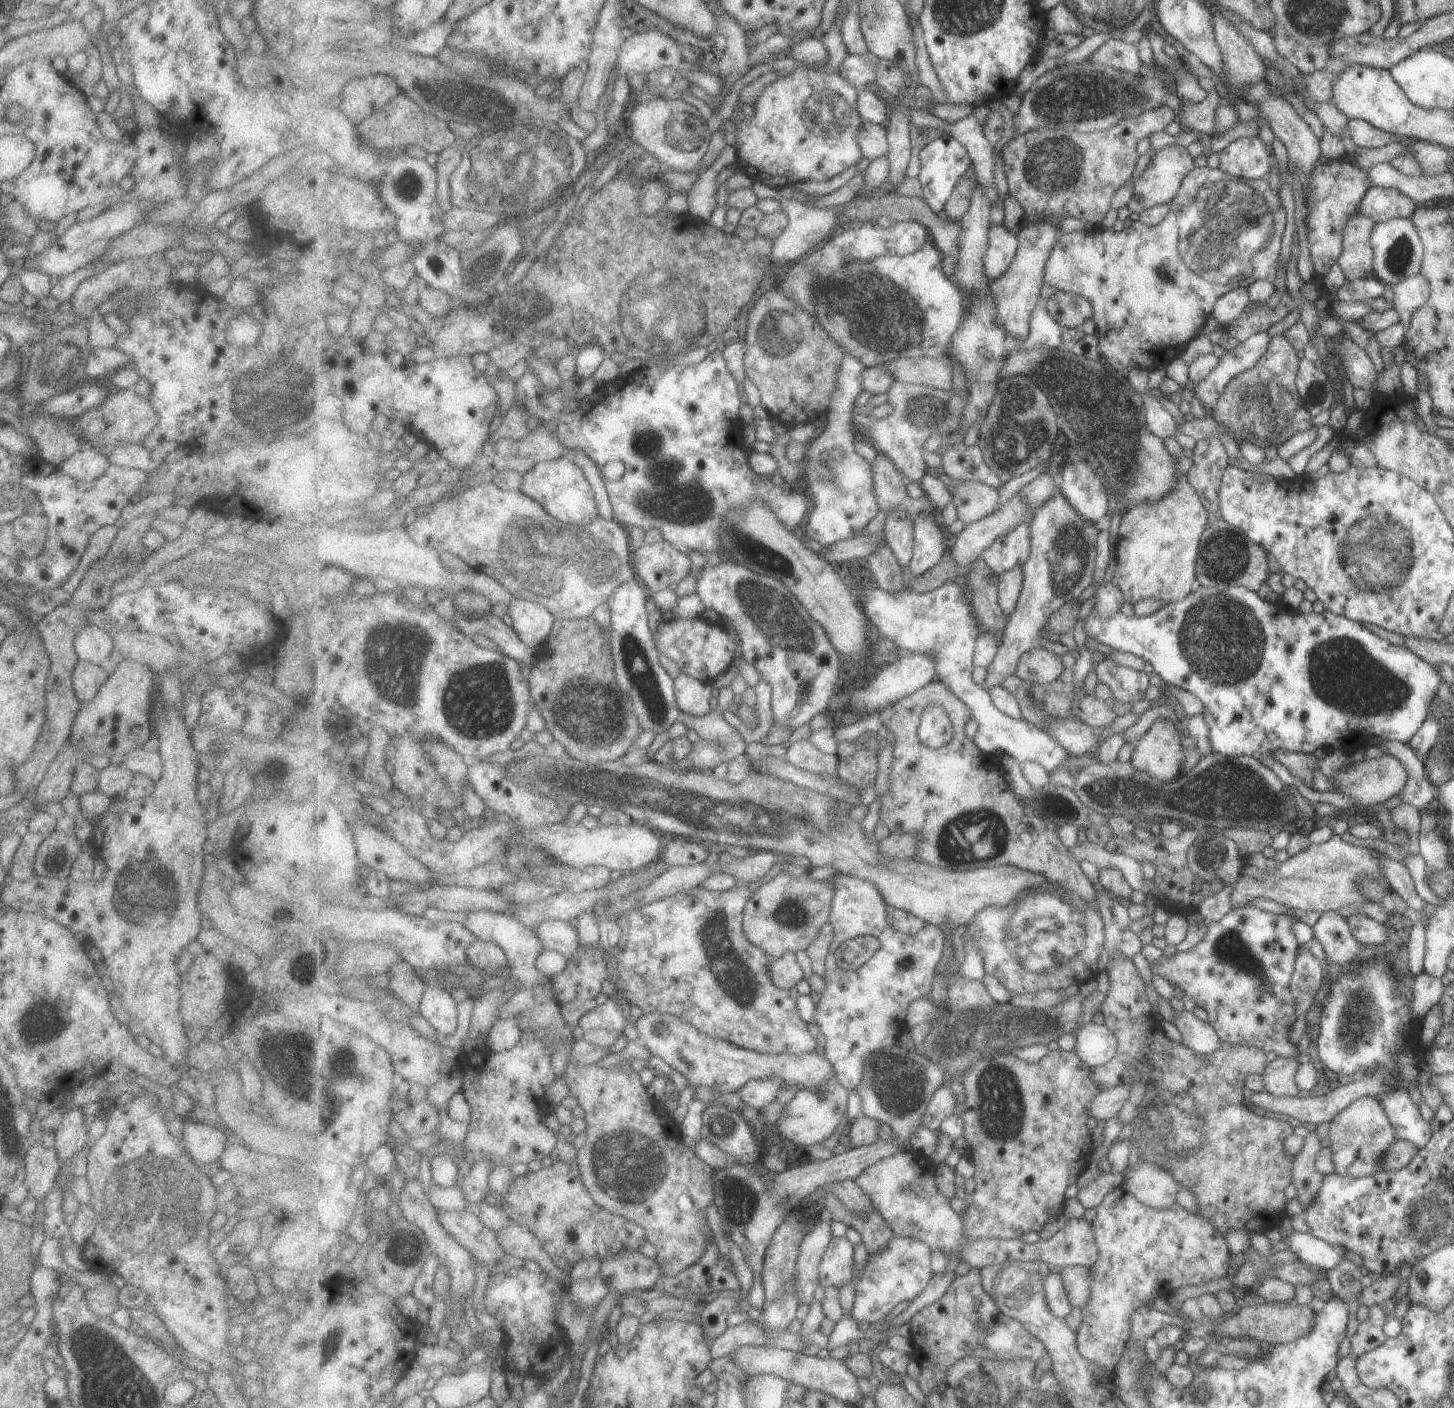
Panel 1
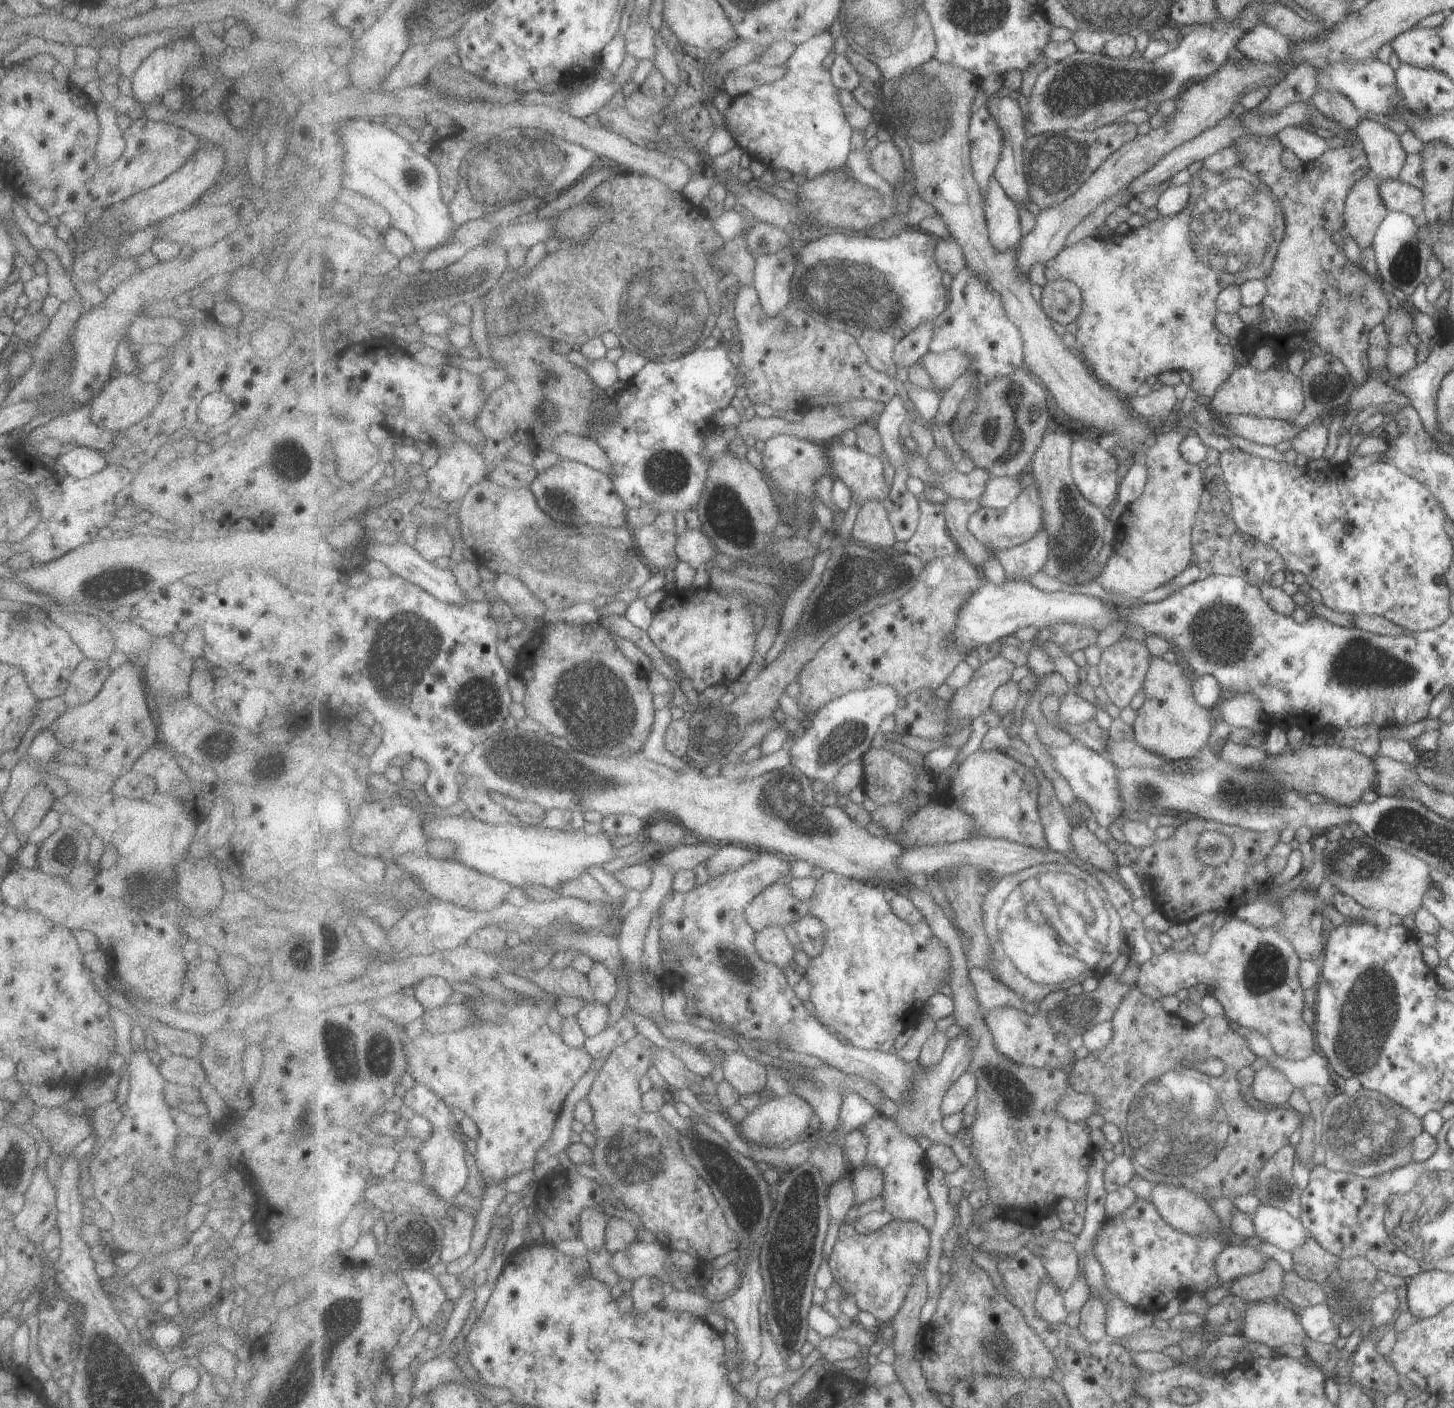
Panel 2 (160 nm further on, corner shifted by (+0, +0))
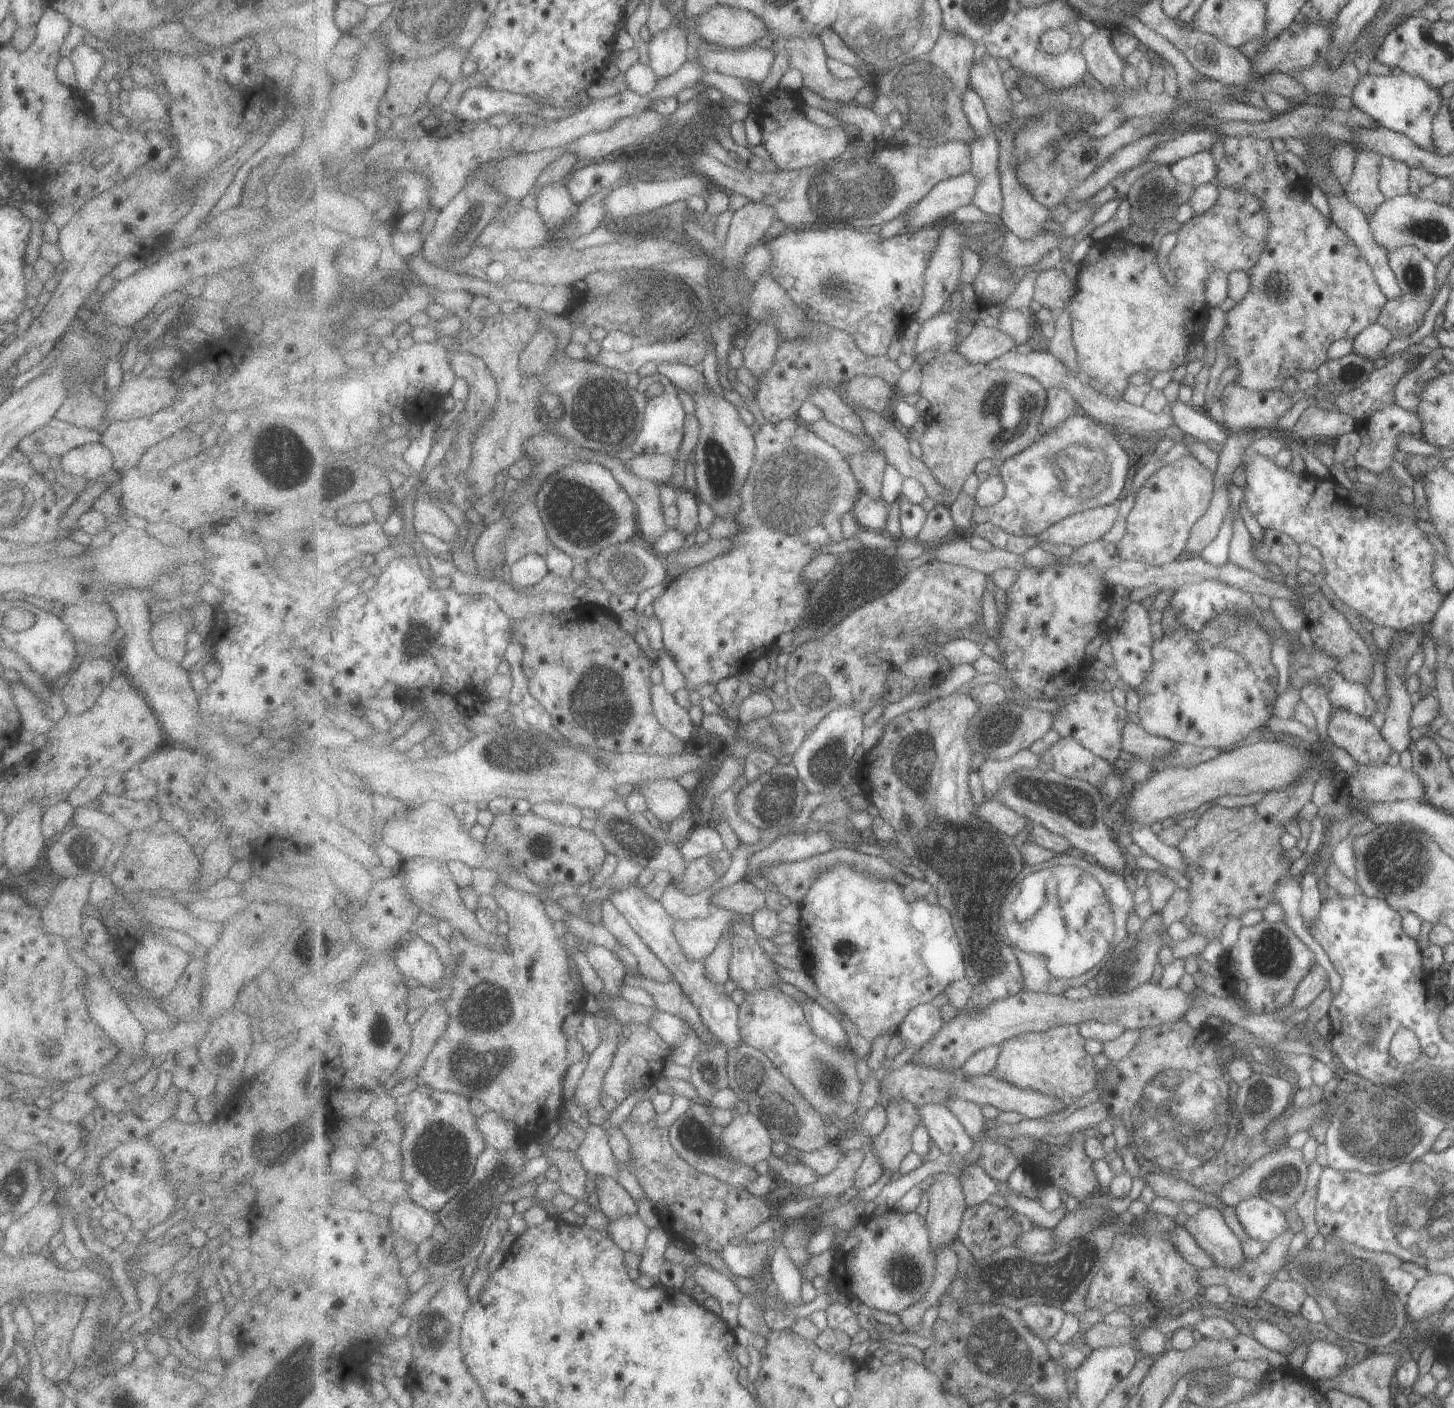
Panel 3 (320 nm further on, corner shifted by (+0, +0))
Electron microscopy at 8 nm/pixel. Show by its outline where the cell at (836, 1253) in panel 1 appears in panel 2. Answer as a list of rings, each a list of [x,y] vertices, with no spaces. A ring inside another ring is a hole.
[[[893,1220],[874,1233],[859,1234],[853,1224],[844,1224],[830,1257],[833,1279],[844,1290],[844,1264],[846,1282],[850,1280],[850,1293],[862,1311],[875,1316],[880,1326],[892,1323],[904,1308],[916,1284],[916,1276],[926,1268],[930,1256],[930,1233],[916,1220]]]

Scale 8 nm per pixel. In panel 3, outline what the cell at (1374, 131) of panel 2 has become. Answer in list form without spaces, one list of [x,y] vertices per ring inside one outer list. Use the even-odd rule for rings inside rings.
[[[1388,156],[1380,158],[1379,190],[1386,199],[1409,193],[1409,173],[1410,168],[1404,162]]]

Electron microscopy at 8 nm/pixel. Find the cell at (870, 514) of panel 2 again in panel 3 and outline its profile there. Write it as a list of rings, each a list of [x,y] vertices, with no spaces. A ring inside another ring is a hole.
[[[860,452],[858,456],[856,454],[850,454],[849,464],[852,466],[858,482],[860,482],[862,494],[870,494],[876,500],[880,500],[880,498],[884,500],[882,486],[884,486],[884,474],[886,474],[886,466],[888,466],[888,456],[884,452]]]

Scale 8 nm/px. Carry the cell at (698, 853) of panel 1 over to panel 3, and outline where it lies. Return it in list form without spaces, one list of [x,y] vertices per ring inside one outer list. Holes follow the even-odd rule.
[[[676,778],[644,782],[639,788],[642,788],[654,822],[658,825],[670,823],[674,827],[676,820],[684,816],[692,804],[692,794]]]

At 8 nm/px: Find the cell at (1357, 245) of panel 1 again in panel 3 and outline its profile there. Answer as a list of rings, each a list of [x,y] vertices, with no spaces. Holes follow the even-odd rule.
[[[1372,150],[1358,152],[1352,178],[1344,187],[1348,200],[1354,202],[1365,216],[1372,216],[1387,200],[1379,190],[1380,158],[1382,156]]]

